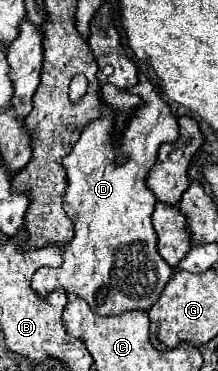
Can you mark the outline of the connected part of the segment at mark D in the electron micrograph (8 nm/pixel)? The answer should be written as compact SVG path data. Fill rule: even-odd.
M140 75L140 83L132 87L130 91L146 101L140 109L132 113L128 119L128 125L120 137L120 145L116 147L112 143L112 129L114 129L114 113L108 105L102 107L102 117L92 121L80 135L78 143L74 145L72 153L64 157L64 167L68 175L68 185L64 191L64 211L72 219L74 225L74 239L64 247L64 263L58 269L42 267L32 277L32 289L38 293L38 297L48 297L48 293L56 289L64 289L66 295L74 295L84 299L96 315L120 315L124 311L148 311L160 297L162 289L166 287L168 279L172 277L172 269L166 265L166 261L158 255L156 249L156 231L152 227L152 213L156 199L152 191L146 187L146 175L152 169L158 149L162 143L172 143L178 139L178 121L172 115L168 103L160 99L160 95L154 91L150 81ZM124 155L126 163L116 167L116 157Z

